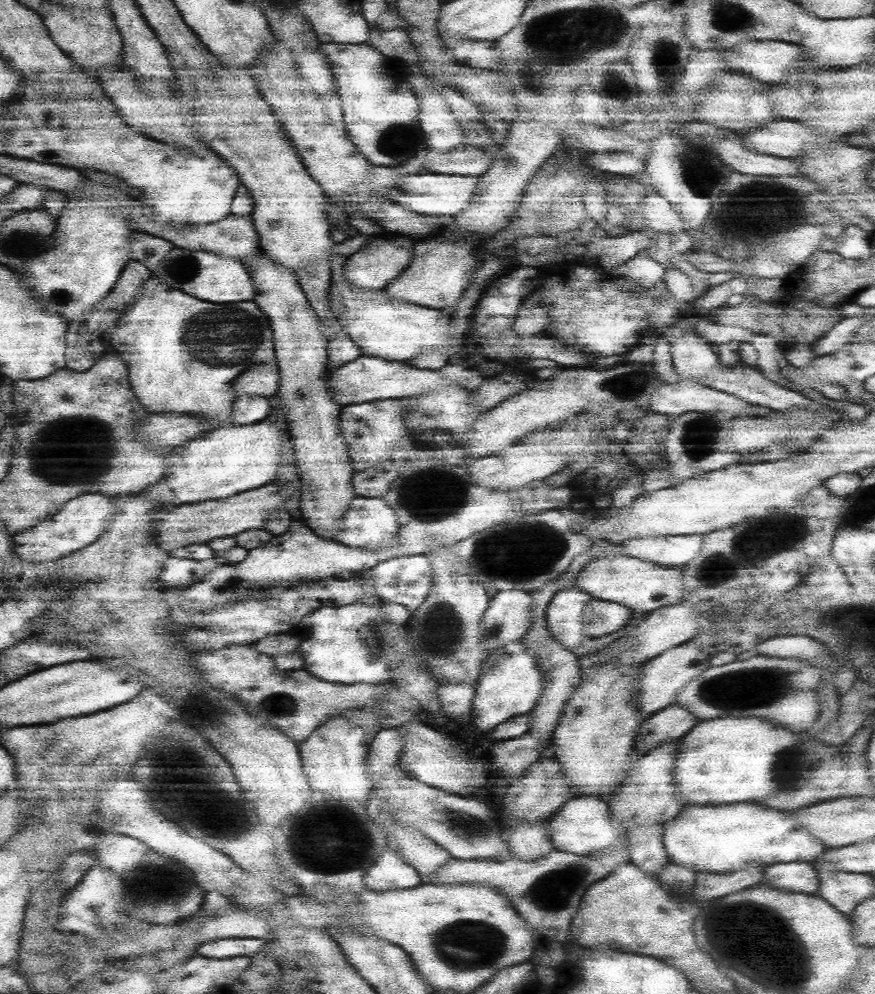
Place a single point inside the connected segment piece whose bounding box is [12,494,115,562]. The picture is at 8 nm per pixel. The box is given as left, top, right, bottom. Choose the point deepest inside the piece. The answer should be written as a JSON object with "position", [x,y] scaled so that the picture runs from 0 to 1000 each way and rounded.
{"position":[96,522]}

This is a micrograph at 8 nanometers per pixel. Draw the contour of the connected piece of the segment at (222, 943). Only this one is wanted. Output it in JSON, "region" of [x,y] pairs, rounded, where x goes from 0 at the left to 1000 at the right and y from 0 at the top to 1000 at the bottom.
{"region":[[[254,944],[245,948],[233,948],[226,954],[226,960],[240,964],[263,964],[263,962],[291,960],[302,950],[299,944]]]}

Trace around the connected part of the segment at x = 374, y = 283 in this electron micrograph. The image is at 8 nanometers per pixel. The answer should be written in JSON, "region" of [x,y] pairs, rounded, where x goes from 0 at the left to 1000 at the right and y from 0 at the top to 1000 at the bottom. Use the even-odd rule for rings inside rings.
{"region":[[[432,241],[415,247],[398,259],[394,280],[411,291],[439,291],[471,263],[469,249],[450,249]]]}

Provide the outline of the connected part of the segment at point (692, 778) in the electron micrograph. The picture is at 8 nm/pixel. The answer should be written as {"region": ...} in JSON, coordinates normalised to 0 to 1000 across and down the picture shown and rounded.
{"region":[[[821,722],[800,726],[775,748],[769,785],[773,785],[773,793],[777,795],[770,799],[778,809],[834,809],[880,801],[889,795],[905,791],[914,784],[914,775],[919,773],[919,759],[917,755],[912,755],[910,738],[896,732],[887,732],[866,722]]]}

